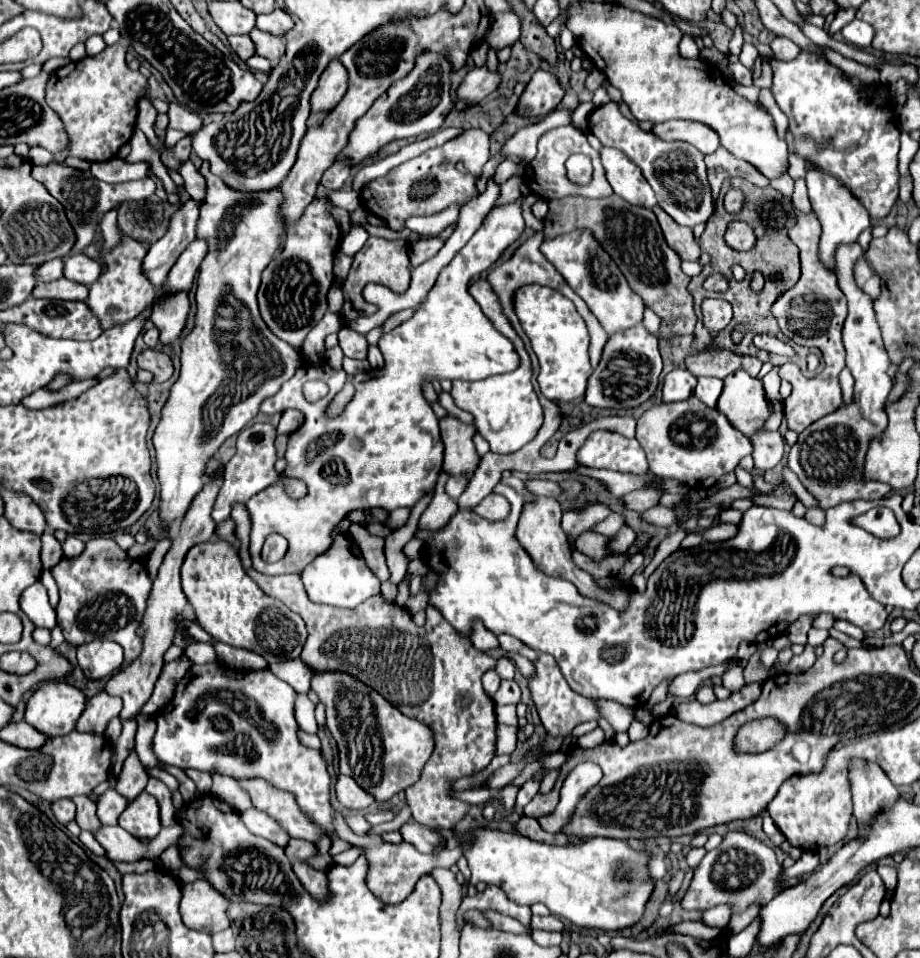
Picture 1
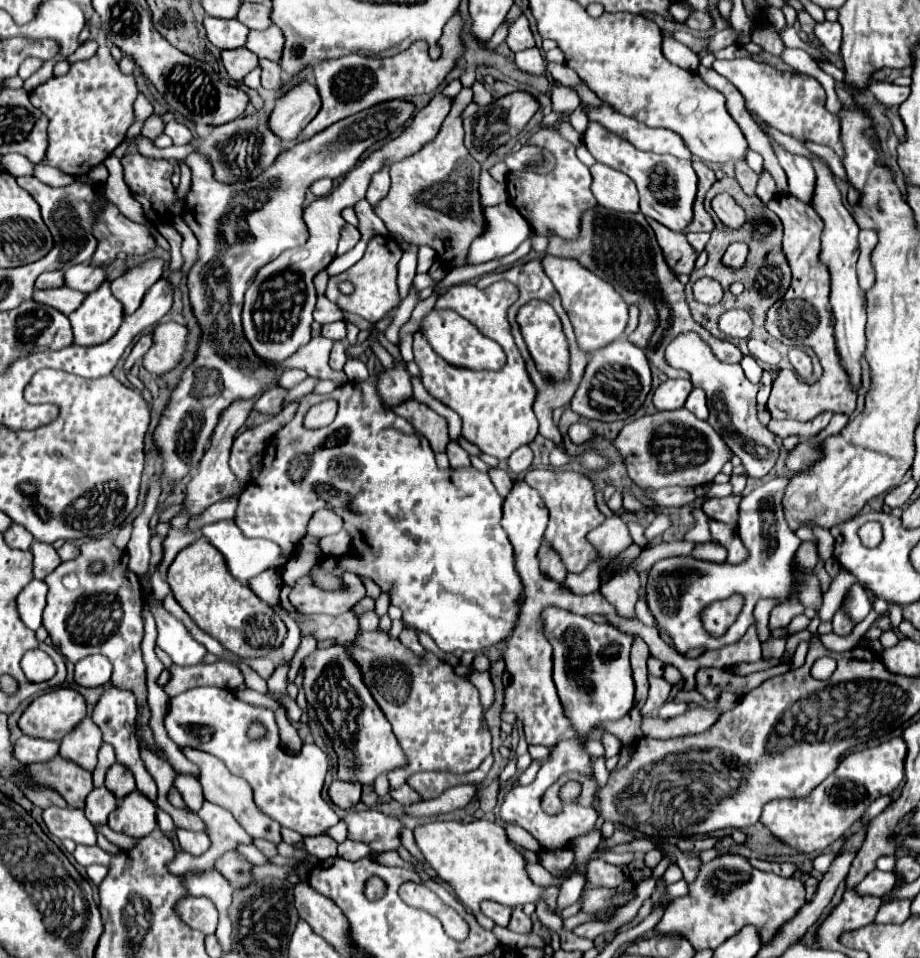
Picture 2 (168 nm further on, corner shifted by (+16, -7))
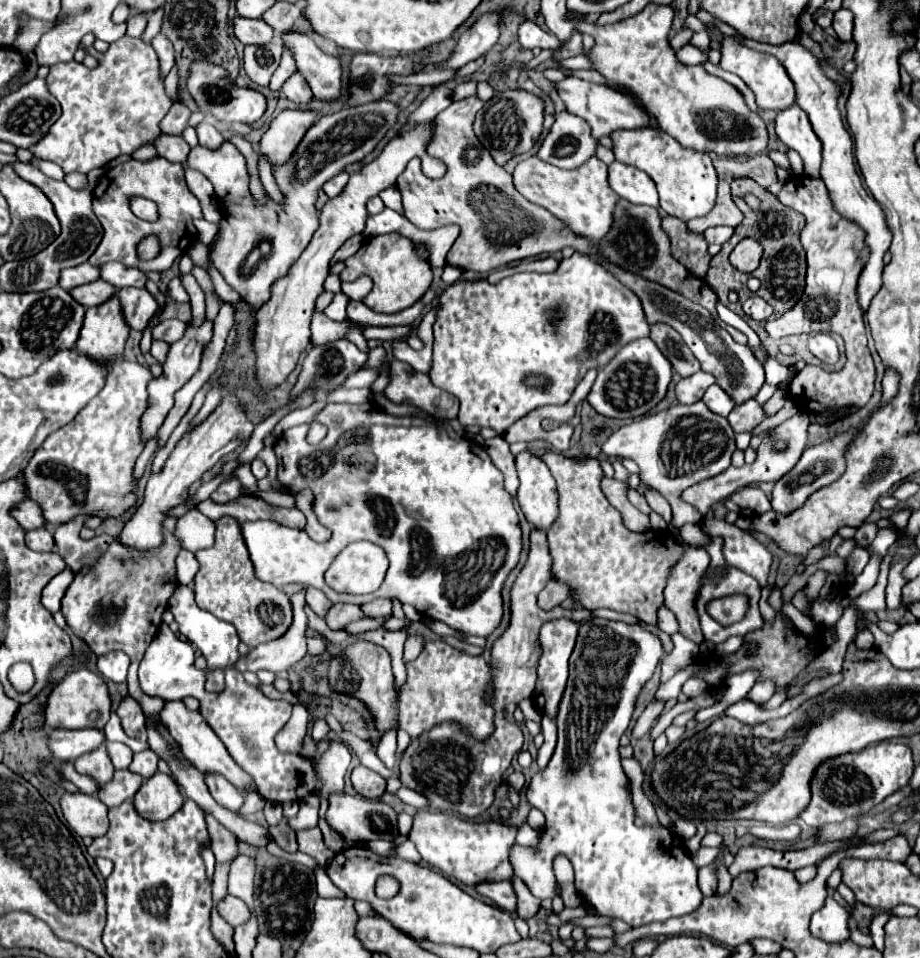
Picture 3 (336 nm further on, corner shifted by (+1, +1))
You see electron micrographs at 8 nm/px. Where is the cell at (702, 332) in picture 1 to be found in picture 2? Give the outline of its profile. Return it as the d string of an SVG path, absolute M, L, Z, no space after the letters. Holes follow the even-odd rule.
M734 178L716 180L716 182L712 184L712 188L708 190L708 196L706 196L706 210L710 212L710 216L714 214L714 212L710 210L710 196L714 196L714 194L718 194L718 192L728 192L728 194L734 196L734 200L736 200L736 202L744 208L744 212L746 212L746 222L744 222L742 228L730 230L730 228L726 228L720 220L714 220L714 222L716 222L716 228L712 230L710 242L706 244L708 262L706 262L704 268L694 270L692 276L690 276L690 282L686 284L686 300L688 300L688 306L690 306L692 318L694 318L700 326L708 328L708 332L712 332L712 336L718 334L718 324L716 324L718 318L720 318L724 312L734 310L734 308L744 308L744 310L752 316L756 328L762 328L768 308L770 308L776 300L780 300L780 298L786 294L788 286L790 286L790 268L788 268L786 256L782 254L782 248L780 248L780 242L782 242L782 222L780 222L780 218L778 218L776 214L772 214L772 212L768 210L768 206L766 206L758 196L748 196L748 194L744 194ZM734 240L742 240L742 242L746 242L746 244L750 246L748 260L744 262L744 268L738 268L736 272L732 272L732 268L724 268L724 264L722 264L722 252L724 252L726 246L728 246L730 242L734 242ZM702 276L710 276L710 278L714 278L714 280L718 280L718 282L722 284L722 288L724 288L724 298L722 298L722 302L720 302L718 306L702 306L700 302L694 300L694 296L692 296L692 284L694 284L698 278L702 278ZM732 282L742 282L742 284L744 284L744 292L742 292L740 296L732 296L732 294L728 292L728 286L730 286Z

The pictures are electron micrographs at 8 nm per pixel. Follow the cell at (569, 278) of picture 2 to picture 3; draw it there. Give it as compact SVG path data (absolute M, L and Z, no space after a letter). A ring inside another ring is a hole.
M575 252L571 258L563 258L559 268L551 274L521 272L507 276L497 284L489 284L487 280L455 282L439 298L439 314L433 332L431 382L459 400L459 422L463 426L489 426L503 434L513 422L539 406L565 404L585 372L603 368L619 348L649 336L649 324L639 298L629 288L605 272L603 266L599 268L591 256ZM529 372L549 376L551 388L527 388L523 376Z

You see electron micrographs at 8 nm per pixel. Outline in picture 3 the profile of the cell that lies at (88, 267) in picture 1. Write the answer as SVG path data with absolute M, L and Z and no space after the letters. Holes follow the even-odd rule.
M103 264L101 266L101 278L113 284L115 288L125 288L125 286L135 286L135 288L145 288L147 284L147 274L137 270L137 268L127 268L123 264Z

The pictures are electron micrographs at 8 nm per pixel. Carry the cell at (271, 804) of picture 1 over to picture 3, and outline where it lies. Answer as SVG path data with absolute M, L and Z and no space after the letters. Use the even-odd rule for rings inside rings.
M167 700L163 710L159 712L161 724L165 724L167 732L173 736L173 740L181 746L181 752L185 754L185 758L189 762L193 762L203 774L205 772L219 772L223 774L231 784L235 784L239 790L245 784L253 784L251 778L235 764L235 760L231 760L231 756L227 756L227 748L223 748L223 742L219 740L219 736L215 736L215 732L211 732L211 726L203 720L203 716L199 712L189 710L183 700Z

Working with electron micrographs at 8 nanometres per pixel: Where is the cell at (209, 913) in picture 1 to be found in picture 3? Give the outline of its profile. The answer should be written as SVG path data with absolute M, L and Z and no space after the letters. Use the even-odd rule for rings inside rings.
M231 894L219 904L219 914L233 926L245 924L251 918L251 910L247 908L247 904L241 898L231 896Z

